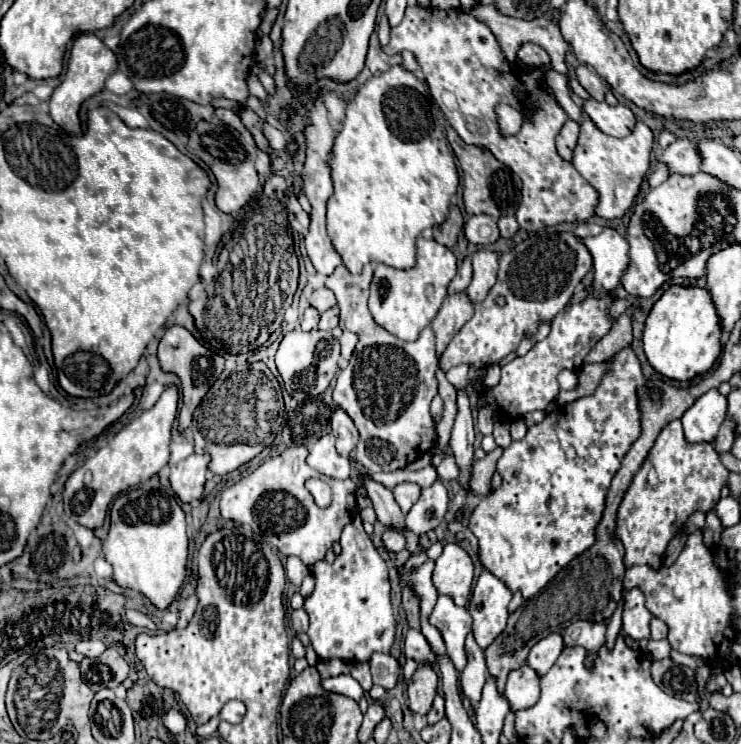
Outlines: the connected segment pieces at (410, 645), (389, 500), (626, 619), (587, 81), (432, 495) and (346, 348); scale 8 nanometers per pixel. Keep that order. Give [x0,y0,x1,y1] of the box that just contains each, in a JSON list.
[[405,628,436,664],[363,476,403,528],[623,588,651,640],[575,66,605,102],[405,480,449,534],[339,332,357,362]]

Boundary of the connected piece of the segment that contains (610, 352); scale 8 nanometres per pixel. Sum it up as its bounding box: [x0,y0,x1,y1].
[585,314,632,362]

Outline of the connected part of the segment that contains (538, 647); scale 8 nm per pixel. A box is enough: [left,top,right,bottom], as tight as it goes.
[527,632,565,676]

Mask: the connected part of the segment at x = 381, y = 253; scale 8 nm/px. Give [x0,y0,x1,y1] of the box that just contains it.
[327,64,459,274]

